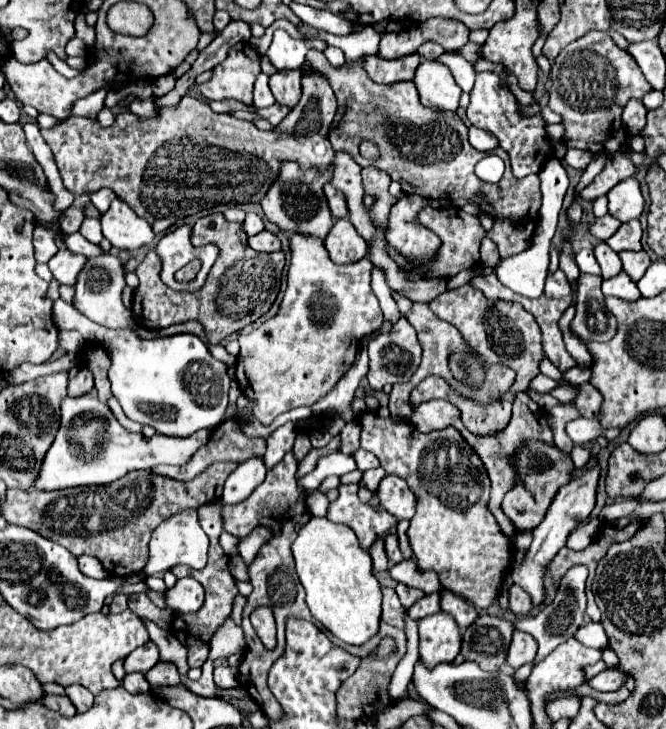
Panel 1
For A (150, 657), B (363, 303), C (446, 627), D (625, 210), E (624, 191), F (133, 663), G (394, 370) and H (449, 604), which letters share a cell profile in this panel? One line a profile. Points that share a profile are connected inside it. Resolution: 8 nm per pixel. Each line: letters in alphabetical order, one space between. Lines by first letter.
A F
B
C
D E
G
H

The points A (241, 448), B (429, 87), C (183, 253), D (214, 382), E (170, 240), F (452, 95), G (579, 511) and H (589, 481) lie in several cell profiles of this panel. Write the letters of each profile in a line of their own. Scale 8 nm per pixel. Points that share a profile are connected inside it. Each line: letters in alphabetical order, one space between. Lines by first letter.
A
B F
C E
D
G H

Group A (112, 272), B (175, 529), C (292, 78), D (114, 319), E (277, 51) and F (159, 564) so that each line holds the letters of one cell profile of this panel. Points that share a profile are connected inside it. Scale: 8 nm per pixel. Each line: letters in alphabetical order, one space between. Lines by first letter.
A D
B F
C
E

